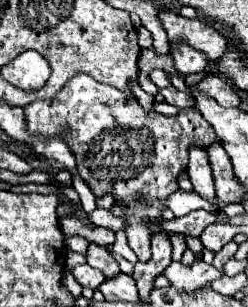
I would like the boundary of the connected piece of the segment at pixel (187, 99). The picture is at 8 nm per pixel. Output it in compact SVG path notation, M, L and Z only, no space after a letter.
M173 85L167 87L167 89L159 89L159 93L165 97L167 103L177 105L179 109L185 109L185 107L191 107L191 105L193 105L191 95L189 95L189 93L183 93L183 91L177 91Z

